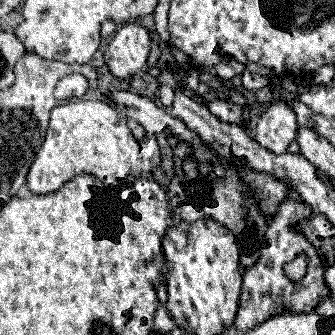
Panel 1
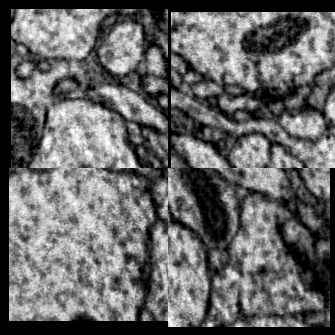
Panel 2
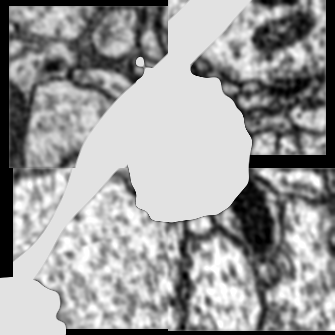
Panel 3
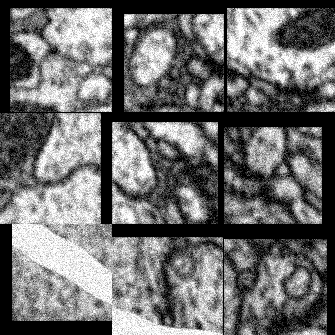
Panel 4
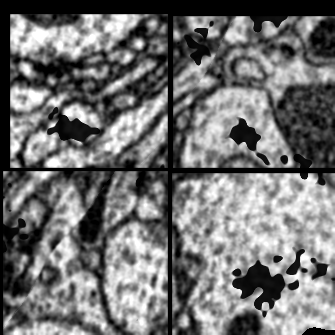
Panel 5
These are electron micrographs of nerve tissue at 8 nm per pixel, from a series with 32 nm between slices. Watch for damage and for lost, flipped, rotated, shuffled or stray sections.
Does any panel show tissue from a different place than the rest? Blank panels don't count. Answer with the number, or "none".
none

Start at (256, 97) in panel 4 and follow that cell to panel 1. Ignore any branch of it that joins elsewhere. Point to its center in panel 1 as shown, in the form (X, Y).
(253, 82)

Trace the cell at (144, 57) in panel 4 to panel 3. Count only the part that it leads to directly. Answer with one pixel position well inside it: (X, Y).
(116, 37)

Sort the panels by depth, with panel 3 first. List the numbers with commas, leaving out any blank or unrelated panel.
3, 2, 5, 1, 4

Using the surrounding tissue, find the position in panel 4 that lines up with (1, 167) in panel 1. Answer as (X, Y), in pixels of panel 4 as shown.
(9, 155)

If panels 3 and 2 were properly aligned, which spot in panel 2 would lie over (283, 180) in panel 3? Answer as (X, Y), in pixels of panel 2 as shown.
(241, 173)

